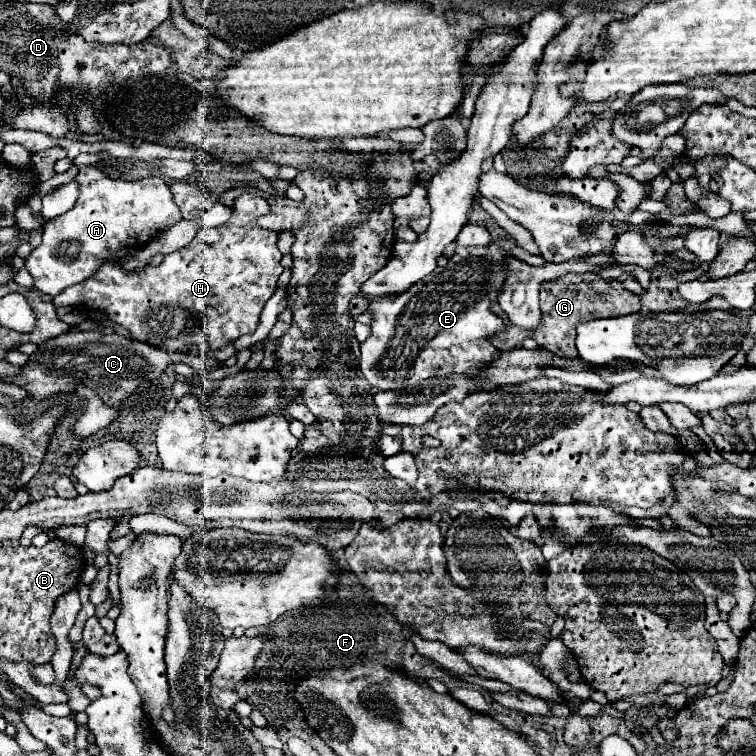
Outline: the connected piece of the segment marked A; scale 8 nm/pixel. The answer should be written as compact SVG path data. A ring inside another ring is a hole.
M85 165L79 167L77 181L81 181L81 195L75 207L45 225L43 243L23 263L35 279L35 287L51 297L91 277L97 265L109 259L119 247L145 247L153 237L181 219L181 211L173 203L171 187L163 177L123 181Z

